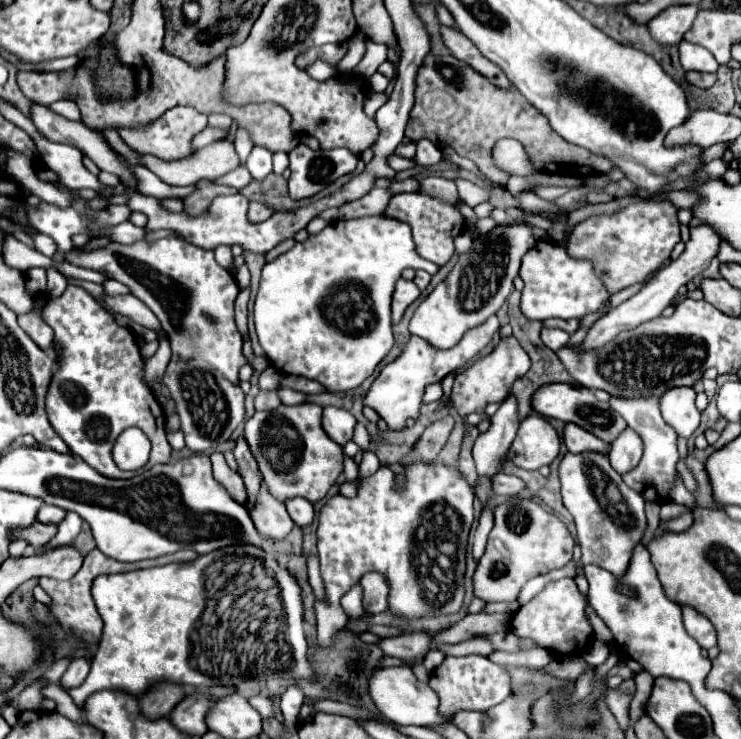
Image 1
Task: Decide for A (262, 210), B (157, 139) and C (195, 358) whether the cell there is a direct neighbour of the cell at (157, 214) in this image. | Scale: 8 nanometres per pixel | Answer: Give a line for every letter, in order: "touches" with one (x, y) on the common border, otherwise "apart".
A: touches (252, 221)
B: apart
C: touches (193, 244)

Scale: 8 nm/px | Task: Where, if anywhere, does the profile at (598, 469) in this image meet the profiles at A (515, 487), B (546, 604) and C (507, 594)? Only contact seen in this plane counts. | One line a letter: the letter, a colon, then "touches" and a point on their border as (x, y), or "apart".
A: apart
B: touches (545, 587)
C: touches (541, 574)

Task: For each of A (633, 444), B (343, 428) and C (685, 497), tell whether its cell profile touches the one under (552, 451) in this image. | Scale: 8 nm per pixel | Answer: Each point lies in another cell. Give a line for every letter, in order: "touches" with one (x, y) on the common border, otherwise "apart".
A: apart
B: apart
C: apart

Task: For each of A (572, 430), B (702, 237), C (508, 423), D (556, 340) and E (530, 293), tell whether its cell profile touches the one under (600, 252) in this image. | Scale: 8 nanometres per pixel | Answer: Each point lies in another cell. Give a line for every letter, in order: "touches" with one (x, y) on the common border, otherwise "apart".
A: apart
B: touches (659, 268)
C: apart
D: apart
E: touches (592, 266)

